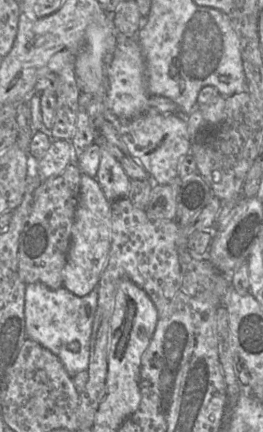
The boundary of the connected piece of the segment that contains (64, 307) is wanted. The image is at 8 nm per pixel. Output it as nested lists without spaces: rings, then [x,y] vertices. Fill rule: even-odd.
[[[39,282],[26,285],[24,303],[26,336],[57,356],[72,379],[78,372],[88,369],[92,323],[97,301],[97,288],[84,297],[78,297],[63,287],[52,290]],[[81,306],[87,306],[88,316],[81,316],[79,311]]]

